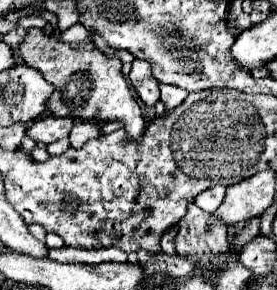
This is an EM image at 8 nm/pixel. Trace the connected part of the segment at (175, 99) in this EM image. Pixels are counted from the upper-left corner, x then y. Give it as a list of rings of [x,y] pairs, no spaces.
[[[160,85],[160,91],[162,91],[162,103],[166,105],[166,109],[176,109],[188,95],[188,91],[174,85]]]

